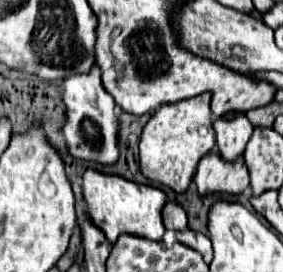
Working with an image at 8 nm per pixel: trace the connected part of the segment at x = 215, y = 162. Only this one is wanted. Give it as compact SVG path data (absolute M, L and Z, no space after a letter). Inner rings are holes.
M216 152L208 154L194 176L198 196L208 194L230 194L238 196L248 188L248 172L244 170L242 156L238 162L224 162Z

